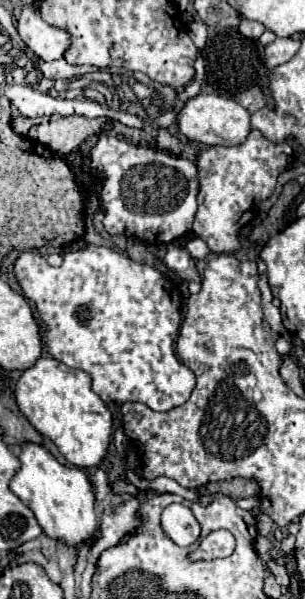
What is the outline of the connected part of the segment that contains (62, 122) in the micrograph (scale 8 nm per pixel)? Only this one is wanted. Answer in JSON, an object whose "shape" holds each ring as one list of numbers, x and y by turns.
{"shape":[[53,117,35,127,35,139,59,155,77,149,87,137,100,135,106,118]]}

